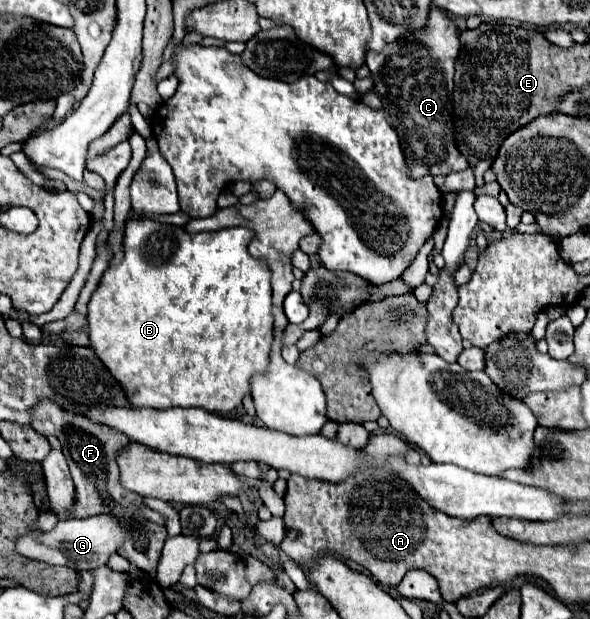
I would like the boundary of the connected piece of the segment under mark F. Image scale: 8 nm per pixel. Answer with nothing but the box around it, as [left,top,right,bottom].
[32,402,166,572]

